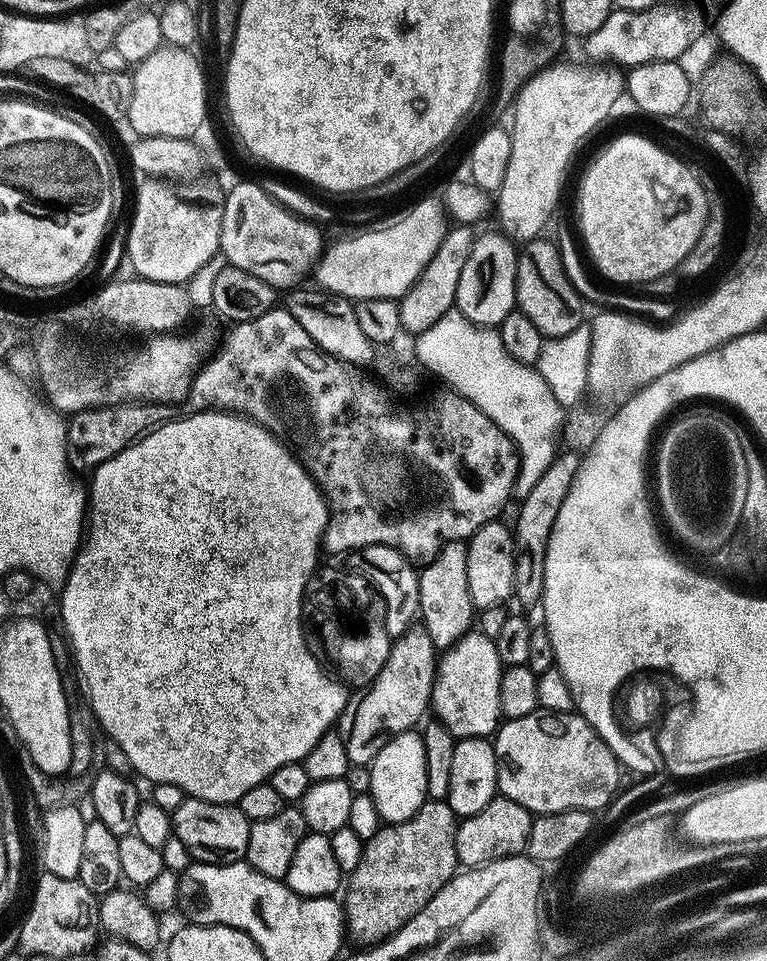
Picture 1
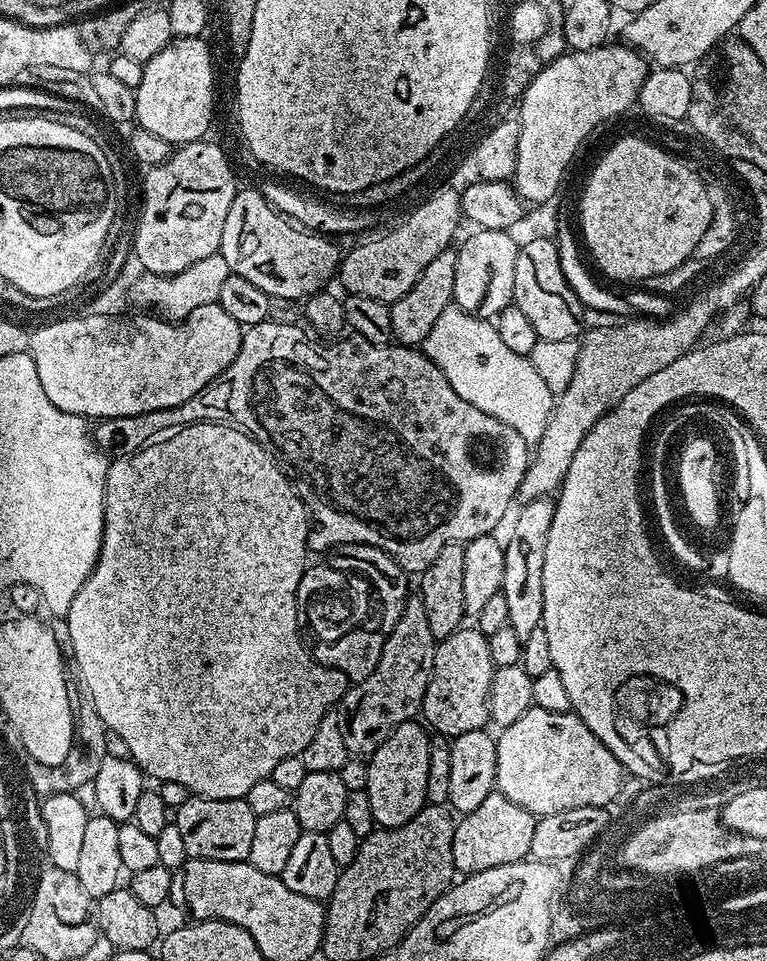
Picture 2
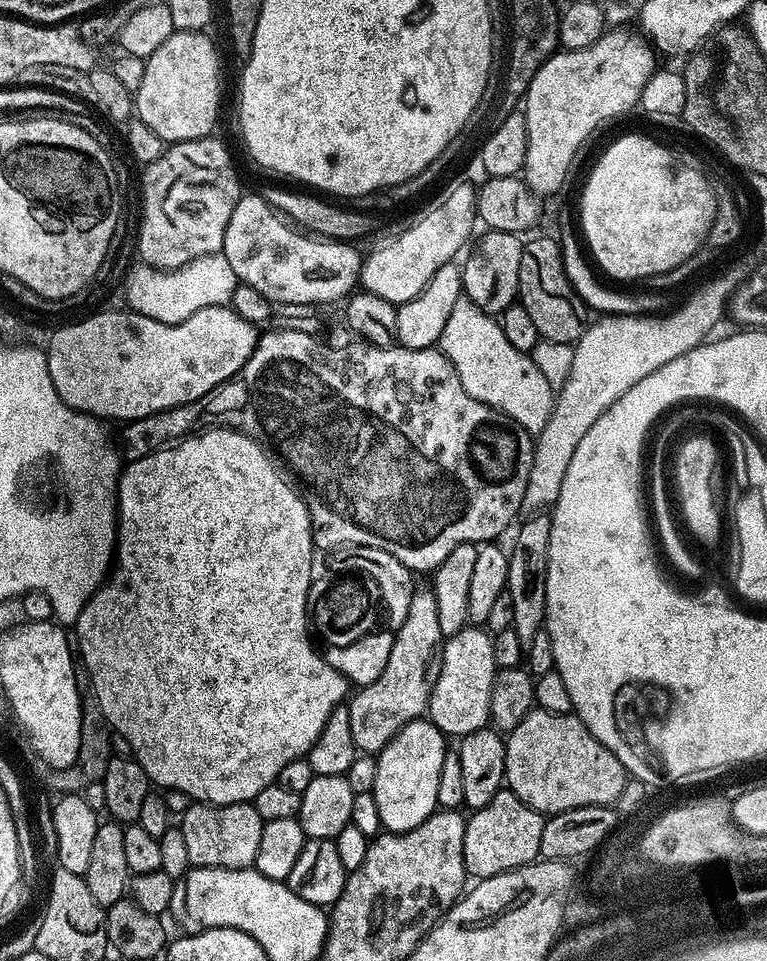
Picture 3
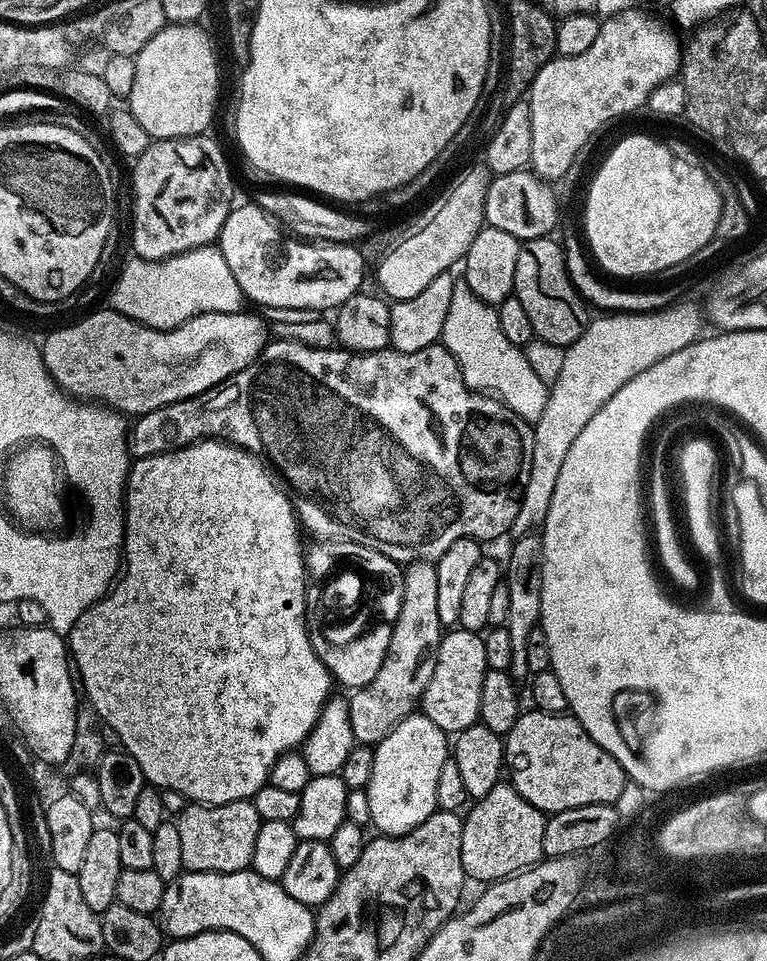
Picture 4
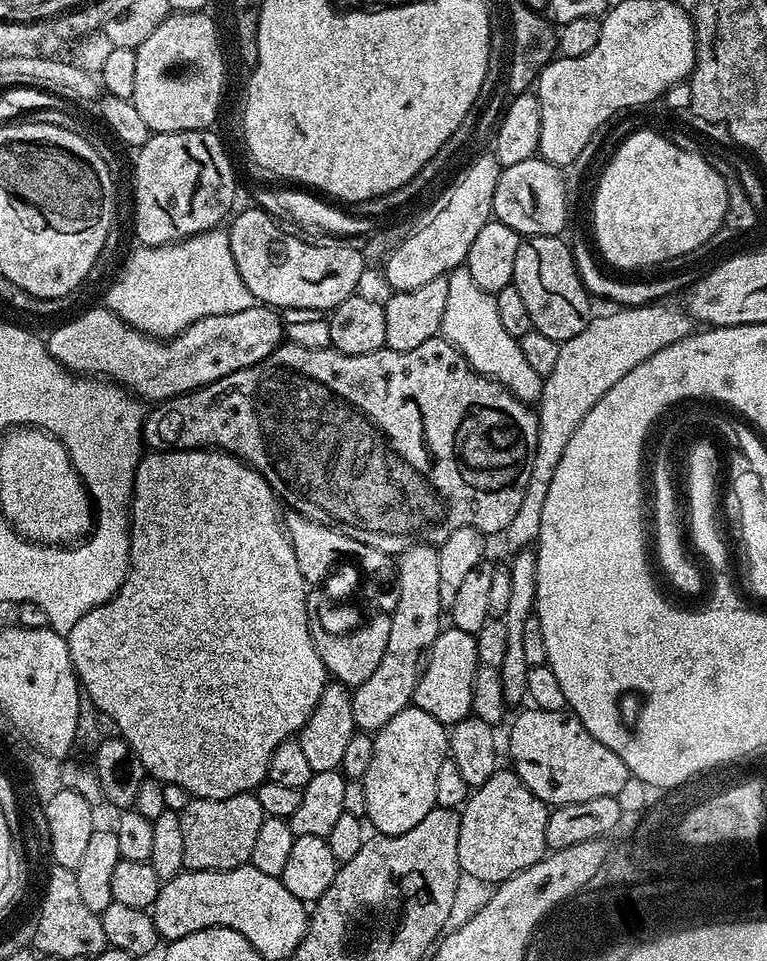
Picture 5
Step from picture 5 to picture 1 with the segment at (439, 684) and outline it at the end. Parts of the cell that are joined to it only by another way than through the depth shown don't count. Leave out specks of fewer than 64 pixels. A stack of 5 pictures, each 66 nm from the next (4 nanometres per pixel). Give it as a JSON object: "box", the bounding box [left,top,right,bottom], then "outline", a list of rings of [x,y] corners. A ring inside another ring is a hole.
{"box":[431,630,502,737],"outline":[[[469,630],[457,644],[439,657],[436,685],[432,687],[431,711],[453,737],[491,737],[502,723],[500,714],[500,673],[502,661],[493,637],[479,630]]]}

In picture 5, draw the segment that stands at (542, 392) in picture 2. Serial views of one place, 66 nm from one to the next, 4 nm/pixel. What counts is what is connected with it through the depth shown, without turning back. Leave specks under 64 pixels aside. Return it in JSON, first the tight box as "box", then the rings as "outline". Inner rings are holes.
{"box":[440,267,542,401],"outline":[[[458,267],[449,272],[447,277],[446,310],[442,310],[440,335],[449,340],[477,372],[488,376],[497,384],[504,385],[513,396],[522,401],[539,401],[542,377],[538,370],[533,370],[526,363],[519,339],[512,336],[506,326],[502,326],[502,318],[498,318],[495,295],[478,286],[478,282],[468,273],[467,267]]]}

